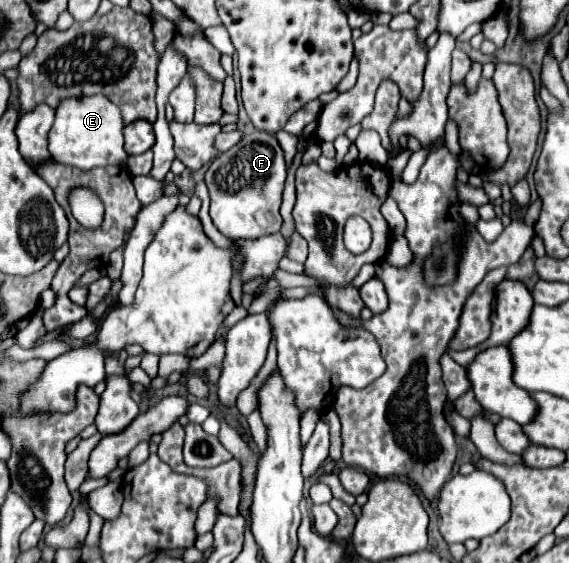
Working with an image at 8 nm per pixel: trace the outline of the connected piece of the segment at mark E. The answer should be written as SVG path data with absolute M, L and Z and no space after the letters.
M106 95L64 99L56 107L56 121L48 133L48 151L56 163L90 171L94 167L124 165L128 155L122 137L122 113Z

